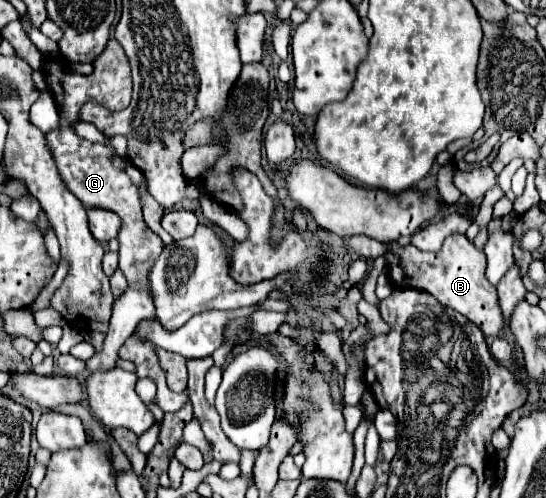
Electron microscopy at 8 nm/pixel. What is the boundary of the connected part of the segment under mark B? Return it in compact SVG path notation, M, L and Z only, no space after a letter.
M449 235L439 255L419 251L417 247L401 247L395 241L389 241L385 251L385 263L393 287L411 287L431 293L443 307L459 311L469 321L473 321L485 335L495 337L505 327L505 319L497 303L497 289L485 279L485 253L477 251L465 235Z

